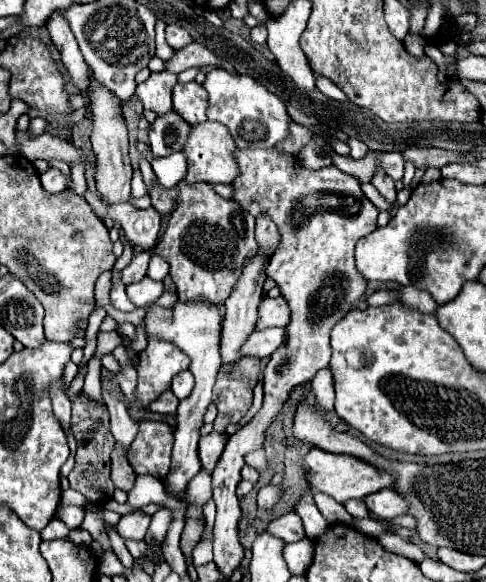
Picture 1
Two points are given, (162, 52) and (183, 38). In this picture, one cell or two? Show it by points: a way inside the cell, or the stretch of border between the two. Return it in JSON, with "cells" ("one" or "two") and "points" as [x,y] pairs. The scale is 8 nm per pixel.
{"cells":"two","points":[[166,25],[167,42],[176,51]]}

